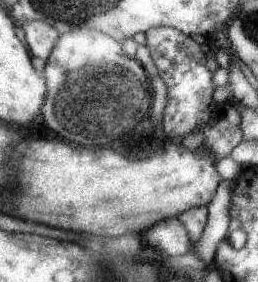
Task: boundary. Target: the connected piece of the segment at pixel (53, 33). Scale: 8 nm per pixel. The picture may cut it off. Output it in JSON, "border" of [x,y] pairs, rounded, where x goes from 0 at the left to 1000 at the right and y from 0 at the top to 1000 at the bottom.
{"border":[[[159,71],[101,74],[89,99],[101,117],[93,142],[124,195],[182,213],[240,117]]]}

